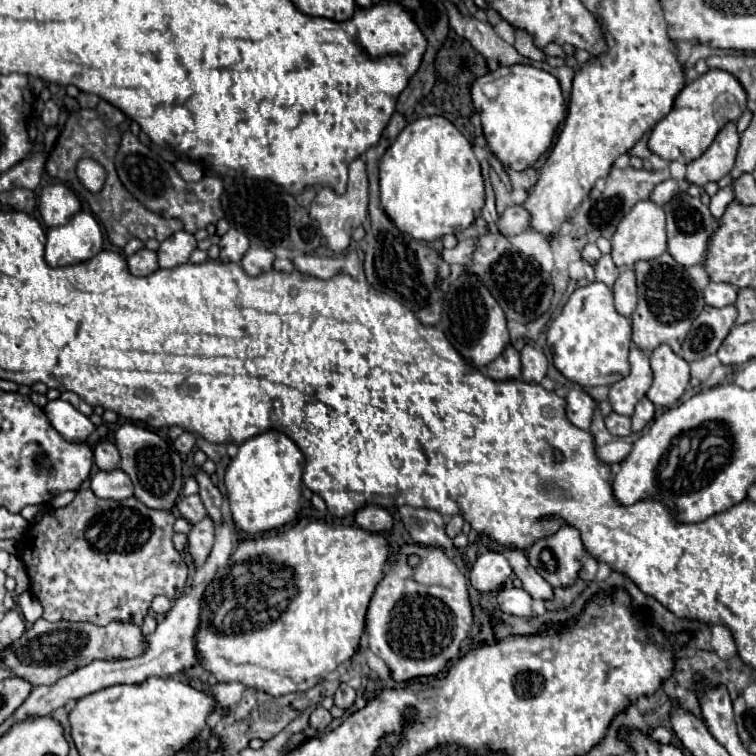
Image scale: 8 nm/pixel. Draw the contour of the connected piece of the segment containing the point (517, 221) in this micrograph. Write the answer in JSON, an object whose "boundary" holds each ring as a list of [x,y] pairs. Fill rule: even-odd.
{"boundary":[[[514,205],[506,209],[504,215],[498,219],[498,229],[506,237],[524,233],[530,229],[530,213],[522,205]]]}

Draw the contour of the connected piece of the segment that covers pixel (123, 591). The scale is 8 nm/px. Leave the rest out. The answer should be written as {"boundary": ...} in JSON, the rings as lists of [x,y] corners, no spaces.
{"boundary":[[[90,489],[76,491],[70,505],[44,513],[16,545],[28,571],[32,593],[44,607],[42,617],[46,621],[88,621],[94,625],[108,625],[110,621],[142,625],[152,599],[156,595],[180,597],[188,579],[188,567],[172,545],[174,521],[172,513],[148,509],[136,497],[124,501],[100,499]]]}

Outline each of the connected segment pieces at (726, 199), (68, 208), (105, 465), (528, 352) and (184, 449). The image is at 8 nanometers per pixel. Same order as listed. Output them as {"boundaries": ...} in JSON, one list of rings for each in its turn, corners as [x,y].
{"boundaries":[[[[732,185],[720,189],[720,191],[710,199],[710,213],[714,215],[716,221],[724,215],[726,207],[728,207],[732,201],[734,201],[734,187],[732,187]]],[[[62,183],[48,185],[40,193],[40,215],[48,227],[64,225],[82,209],[80,199]]],[[[100,441],[94,449],[94,459],[96,459],[96,465],[100,471],[112,471],[112,469],[118,469],[120,453],[114,443]]],[[[524,345],[524,349],[522,349],[522,379],[526,383],[540,383],[546,377],[546,367],[548,367],[546,355],[534,345]]],[[[182,433],[176,441],[174,441],[174,449],[178,451],[178,453],[190,453],[192,449],[194,449],[194,435],[192,433]]]]}

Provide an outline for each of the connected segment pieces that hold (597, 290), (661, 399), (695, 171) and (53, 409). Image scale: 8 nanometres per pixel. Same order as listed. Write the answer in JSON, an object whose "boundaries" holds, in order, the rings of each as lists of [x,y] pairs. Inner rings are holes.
{"boundaries":[[[[590,283],[578,287],[562,313],[552,321],[548,329],[548,345],[552,347],[554,367],[568,379],[582,387],[612,385],[630,373],[628,349],[632,341],[630,319],[622,317],[614,309],[612,291],[604,283]]],[[[658,345],[650,355],[650,363],[654,381],[646,397],[660,407],[676,403],[690,381],[690,365],[668,345]]],[[[730,121],[720,129],[712,145],[706,149],[706,153],[686,165],[688,167],[686,179],[700,187],[710,181],[720,181],[724,175],[732,171],[738,145],[740,145],[740,135],[736,123]]],[[[56,399],[56,401],[48,401],[48,405],[44,407],[50,423],[54,425],[54,429],[72,443],[86,443],[86,439],[90,437],[90,433],[96,429],[90,419],[86,415],[82,415],[76,407],[72,407],[70,403]]]]}

